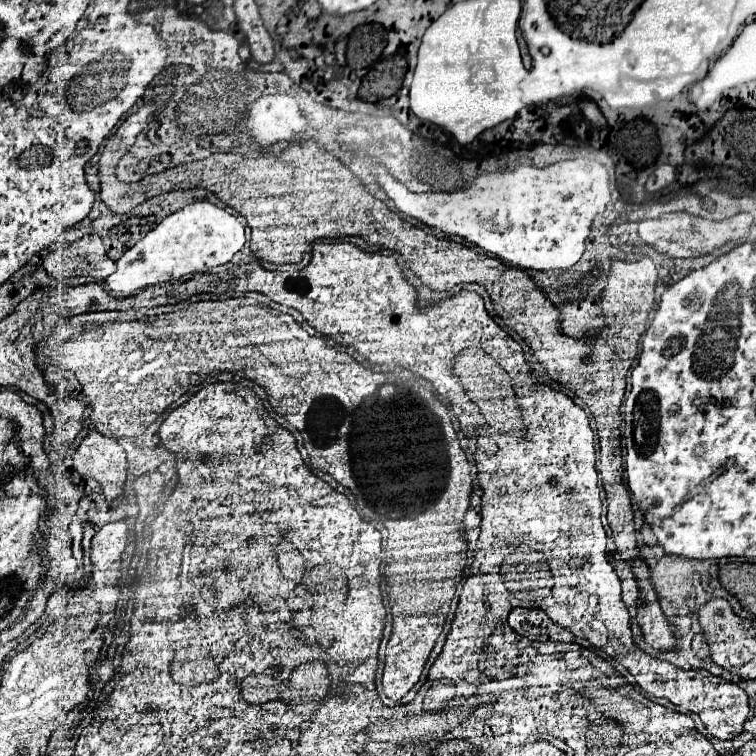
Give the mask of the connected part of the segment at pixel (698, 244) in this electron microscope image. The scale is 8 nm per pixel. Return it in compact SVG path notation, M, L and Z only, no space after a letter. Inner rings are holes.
M685 211L667 213L657 219L647 219L639 223L639 237L649 243L655 251L665 253L669 257L699 257L705 253L711 253L713 249L721 247L727 241L737 241L747 235L749 227L753 223L753 217L749 213L739 213L723 221L709 221L695 215L689 215Z

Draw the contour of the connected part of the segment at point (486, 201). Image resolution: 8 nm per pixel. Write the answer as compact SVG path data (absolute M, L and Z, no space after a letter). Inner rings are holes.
M571 159L559 161L549 167L527 167L519 165L509 171L489 171L477 175L465 189L457 189L451 193L411 193L403 183L393 179L385 167L373 165L375 181L381 189L393 199L397 209L403 215L415 217L423 221L433 231L443 231L447 235L459 235L467 239L471 245L481 247L483 251L503 259L505 263L519 269L571 269L585 251L585 239L589 237L595 215L603 213L611 203L609 191L609 173L605 165L591 159Z

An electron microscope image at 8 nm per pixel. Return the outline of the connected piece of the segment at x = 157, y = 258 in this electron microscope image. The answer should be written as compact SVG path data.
M191 203L173 215L165 217L153 231L147 233L135 247L127 249L117 261L117 271L105 279L115 297L131 297L151 285L181 281L195 273L207 273L213 267L225 265L245 243L243 223L229 211L209 203Z

